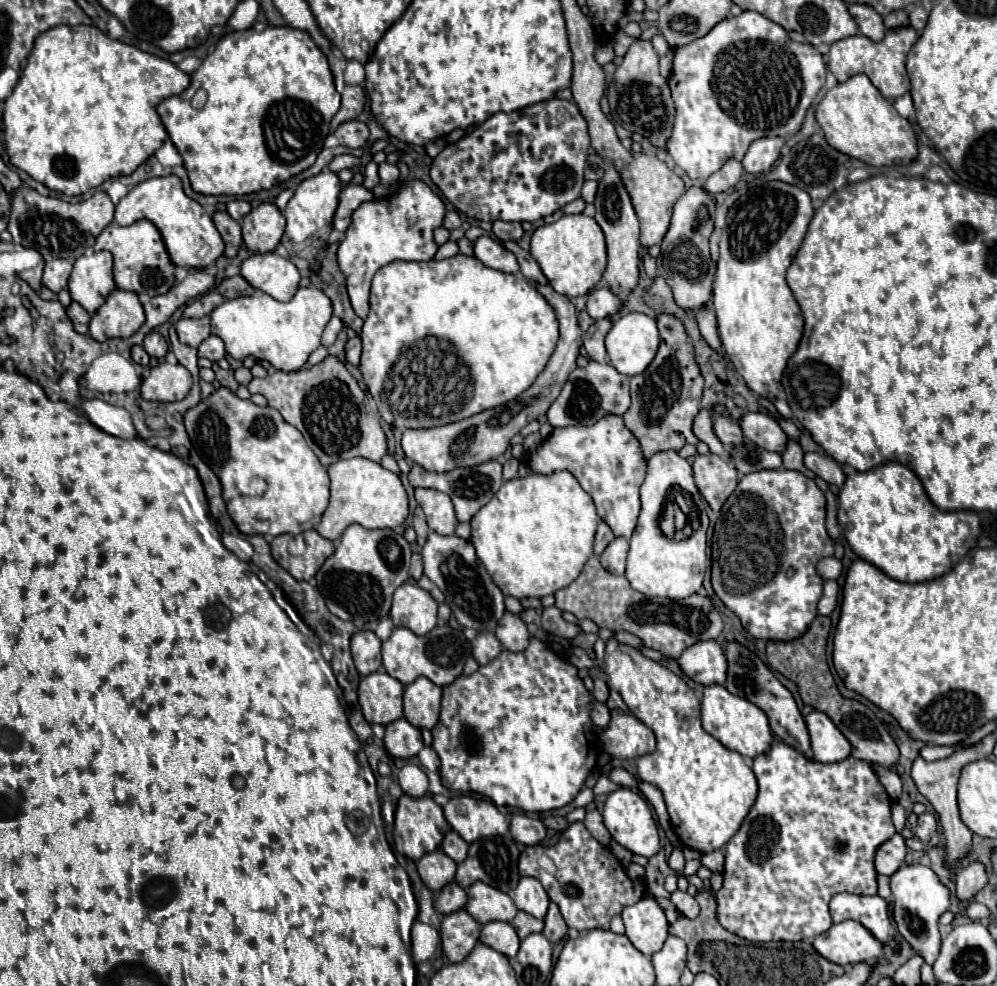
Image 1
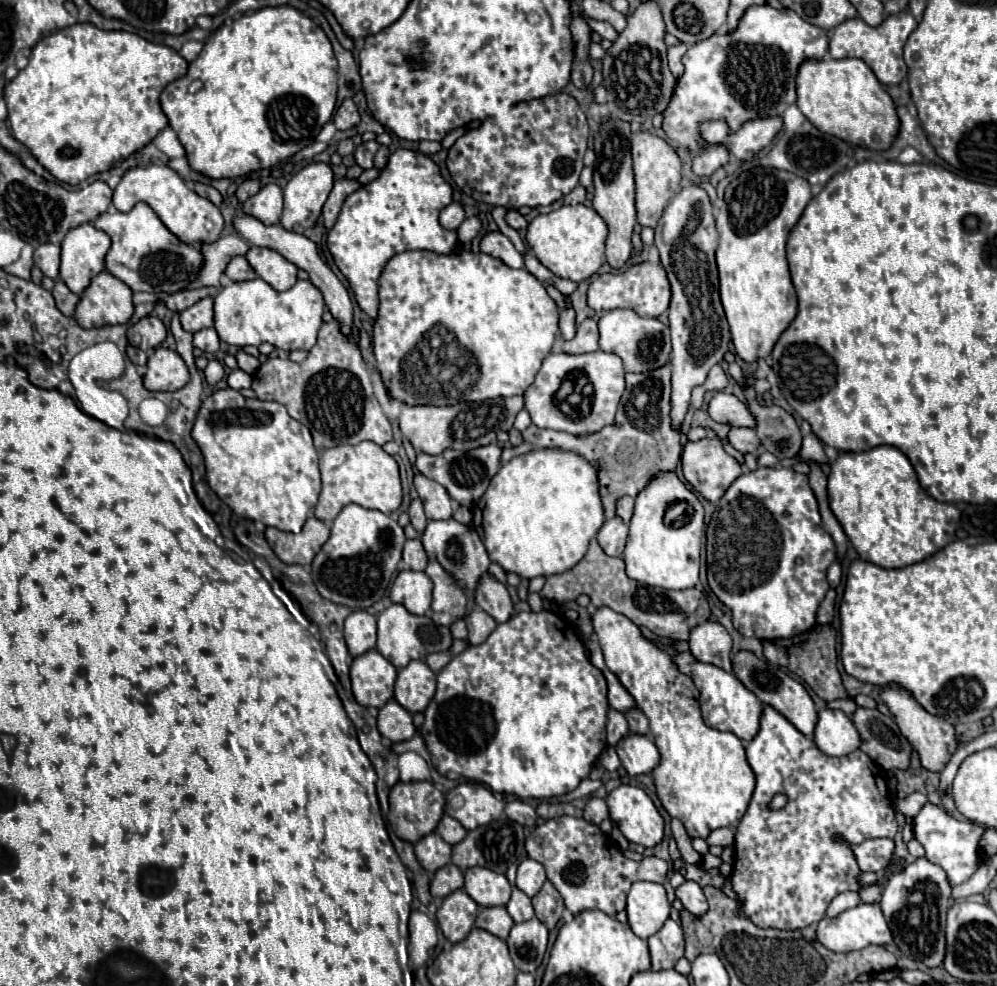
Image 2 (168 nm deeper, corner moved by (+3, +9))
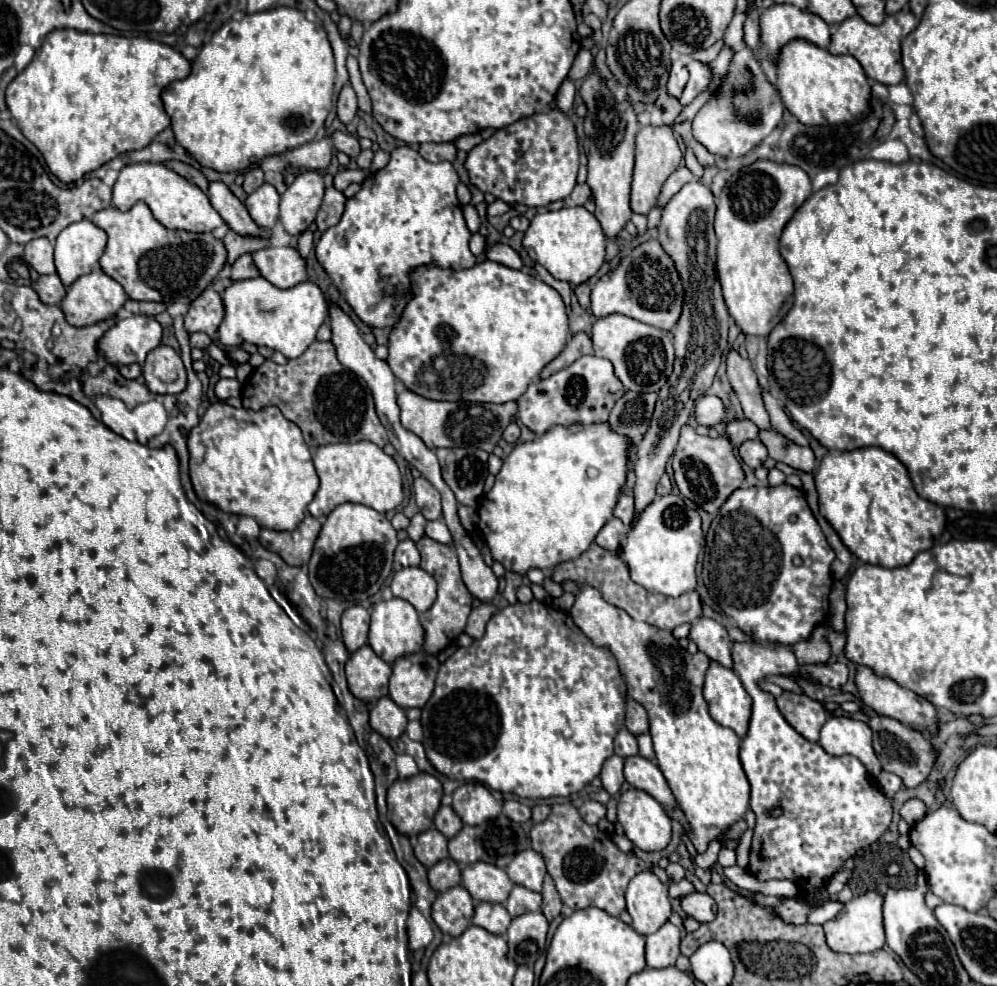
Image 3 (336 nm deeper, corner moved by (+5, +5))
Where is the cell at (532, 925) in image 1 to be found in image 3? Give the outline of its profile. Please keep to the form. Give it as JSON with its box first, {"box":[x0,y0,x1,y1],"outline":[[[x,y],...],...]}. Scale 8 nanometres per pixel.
{"box":[505,885,541,917],"outline":[[[515,885],[513,891],[509,893],[509,899],[507,899],[505,907],[511,913],[511,917],[523,915],[527,911],[539,911],[539,907],[541,907],[541,893],[531,891],[527,887],[521,887],[521,885]]]}

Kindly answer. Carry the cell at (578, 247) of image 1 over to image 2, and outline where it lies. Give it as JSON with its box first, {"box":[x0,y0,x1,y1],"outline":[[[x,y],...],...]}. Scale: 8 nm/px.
{"box":[527,205,607,281],"outline":[[[563,205],[547,215],[537,215],[527,227],[527,243],[535,257],[557,277],[569,281],[585,281],[605,263],[607,225],[595,209],[585,205]]]}

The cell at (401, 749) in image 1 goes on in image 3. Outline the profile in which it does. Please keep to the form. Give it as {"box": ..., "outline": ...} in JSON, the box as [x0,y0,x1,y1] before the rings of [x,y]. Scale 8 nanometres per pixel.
{"box":[369,697,407,739],"outline":[[[381,697],[369,713],[369,723],[385,739],[395,739],[405,731],[407,717],[391,697]]]}

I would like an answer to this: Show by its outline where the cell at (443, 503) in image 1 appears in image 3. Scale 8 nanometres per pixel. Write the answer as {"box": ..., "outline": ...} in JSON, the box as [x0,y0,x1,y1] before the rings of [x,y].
{"box":[413,477,441,519],"outline":[[[417,477],[413,483],[413,493],[415,493],[415,501],[419,511],[429,519],[441,519],[441,495],[439,491],[425,479],[425,477]]]}

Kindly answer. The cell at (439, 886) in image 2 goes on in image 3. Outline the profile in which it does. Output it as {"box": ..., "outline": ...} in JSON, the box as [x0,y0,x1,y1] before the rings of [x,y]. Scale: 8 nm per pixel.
{"box":[429,859,461,891],"outline":[[[443,859],[429,869],[429,883],[435,891],[447,891],[461,883],[461,867],[451,859]]]}

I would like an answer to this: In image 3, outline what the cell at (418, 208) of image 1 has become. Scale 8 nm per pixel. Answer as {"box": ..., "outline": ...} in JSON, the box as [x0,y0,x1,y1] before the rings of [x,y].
{"box":[315,145,475,327],"outline":[[[409,145],[397,147],[391,153],[391,161],[383,169],[371,173],[363,181],[361,191],[347,201],[341,221],[321,235],[315,247],[317,261],[365,325],[393,327],[399,321],[407,301],[411,299],[409,273],[419,265],[435,263],[437,267],[455,271],[475,265],[475,255],[469,251],[471,231],[465,225],[461,203],[455,195],[457,183],[459,175],[449,161],[429,163]]]}

